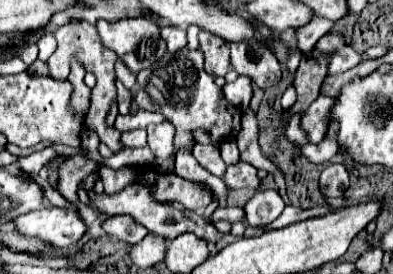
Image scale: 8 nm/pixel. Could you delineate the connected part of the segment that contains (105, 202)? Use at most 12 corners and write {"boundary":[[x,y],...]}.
{"boundary":[[133,182],[113,196],[87,196],[101,216],[129,214],[151,234],[173,240],[193,232],[217,242],[221,232],[177,202],[155,200]]}

